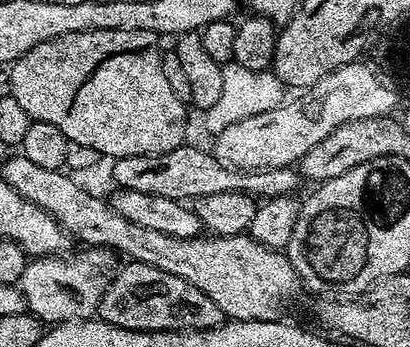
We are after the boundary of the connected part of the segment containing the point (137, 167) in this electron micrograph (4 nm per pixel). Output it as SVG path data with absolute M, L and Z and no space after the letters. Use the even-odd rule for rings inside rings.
M184 144L169 152L150 154L149 156L125 156L110 163L111 178L121 190L149 192L153 196L169 196L180 200L194 200L213 196L215 192L233 192L240 190L259 200L294 195L301 183L298 169L282 166L272 170L237 170L226 166L214 153L198 150L195 146Z

